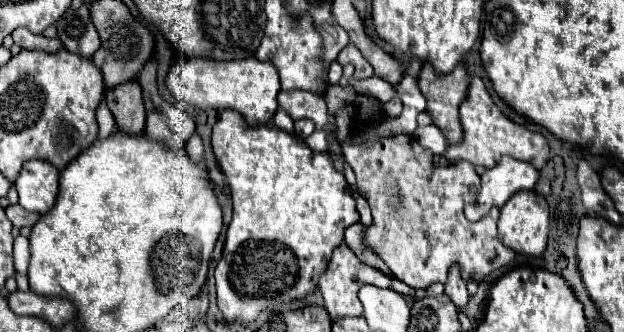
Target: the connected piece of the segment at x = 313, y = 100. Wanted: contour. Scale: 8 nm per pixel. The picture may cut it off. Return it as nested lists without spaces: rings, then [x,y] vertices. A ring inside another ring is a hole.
[[[281,91],[277,99],[279,99],[279,107],[289,111],[289,117],[293,121],[311,117],[317,129],[323,129],[327,125],[327,107],[321,95],[309,91]]]

